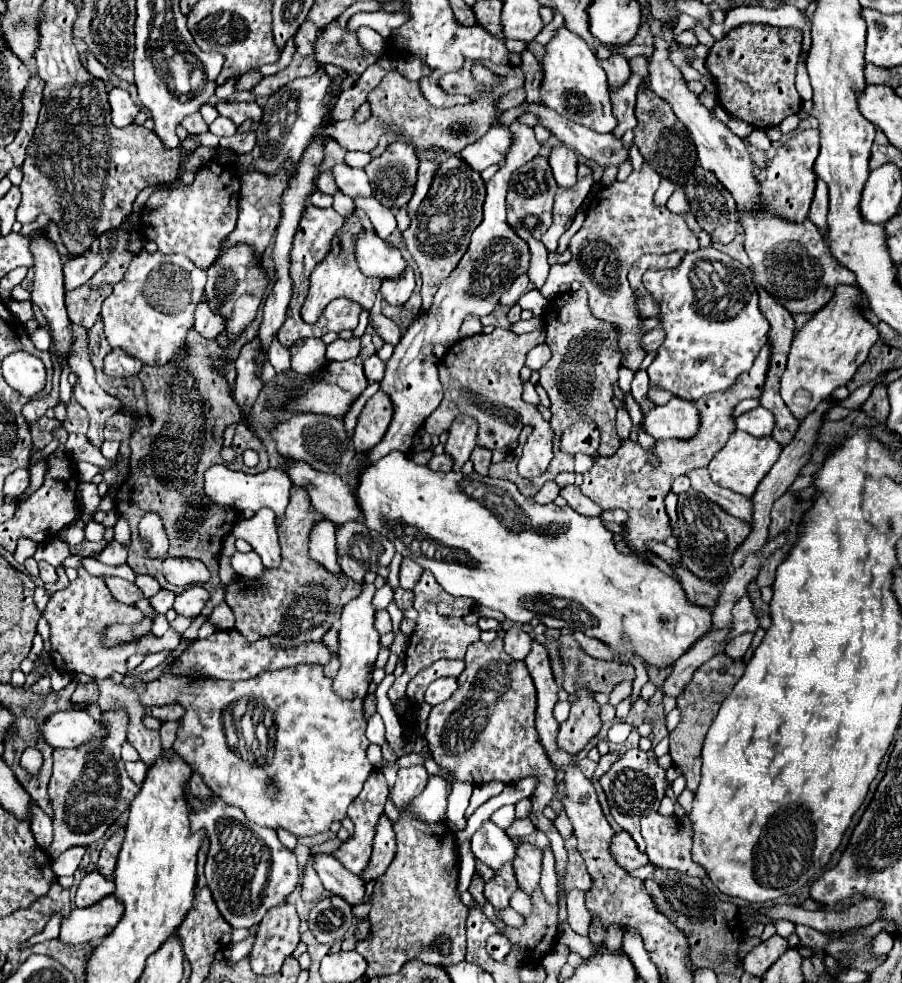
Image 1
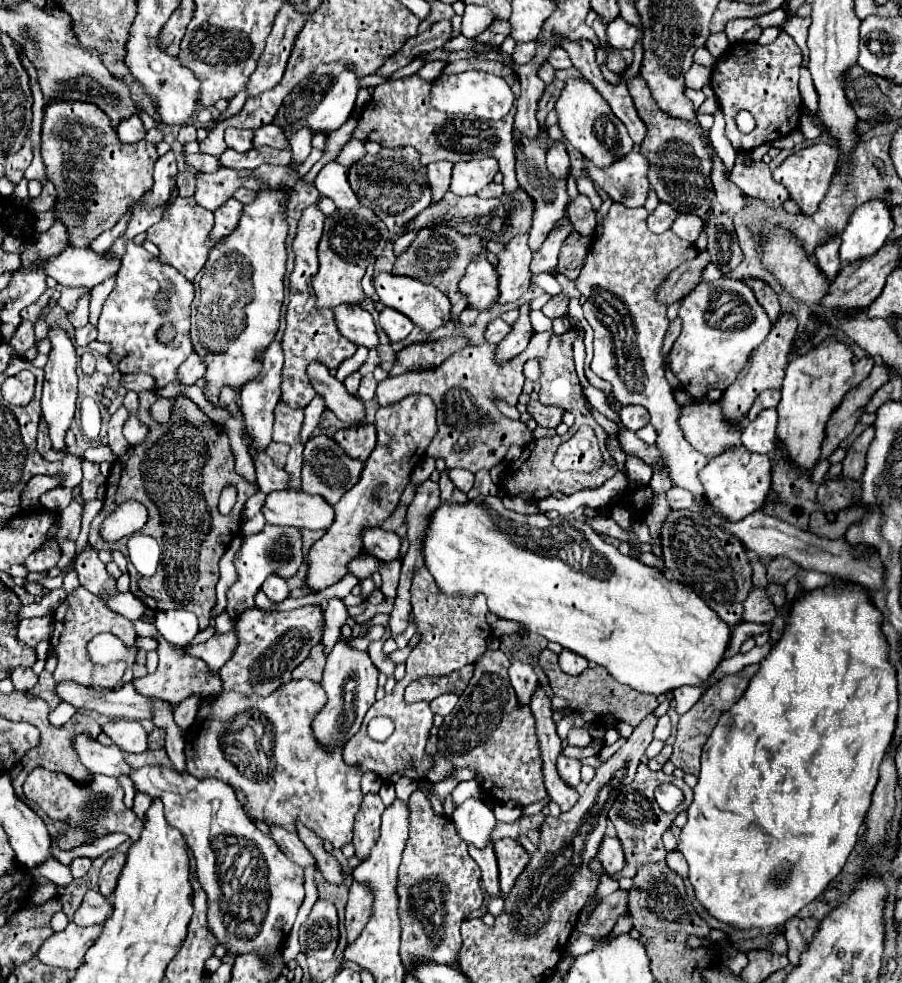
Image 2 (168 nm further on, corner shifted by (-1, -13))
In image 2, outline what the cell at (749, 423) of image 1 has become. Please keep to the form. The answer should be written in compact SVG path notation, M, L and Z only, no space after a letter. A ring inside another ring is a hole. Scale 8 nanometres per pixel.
M764 409L754 421L750 421L742 431L742 445L748 451L772 455L776 447L776 409Z

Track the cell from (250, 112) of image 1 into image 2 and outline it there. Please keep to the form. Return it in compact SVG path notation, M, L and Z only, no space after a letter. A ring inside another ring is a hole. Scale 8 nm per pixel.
M270 123L254 129L254 147L264 147L264 145L270 145L274 149L288 149L286 137L278 125Z

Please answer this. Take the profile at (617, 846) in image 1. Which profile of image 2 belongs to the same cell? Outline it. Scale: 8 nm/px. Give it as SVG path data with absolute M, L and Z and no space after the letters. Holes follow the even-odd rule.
M604 837L600 849L598 849L598 859L602 861L604 869L608 875L616 875L620 869L624 869L624 851L618 839Z

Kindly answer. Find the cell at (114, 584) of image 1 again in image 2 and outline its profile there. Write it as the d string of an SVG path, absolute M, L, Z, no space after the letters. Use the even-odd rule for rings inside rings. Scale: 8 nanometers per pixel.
M96 549L92 551L84 551L78 555L76 559L76 573L80 577L80 583L94 595L108 599L118 595L118 587L116 587L116 579L106 571L104 563L98 559Z

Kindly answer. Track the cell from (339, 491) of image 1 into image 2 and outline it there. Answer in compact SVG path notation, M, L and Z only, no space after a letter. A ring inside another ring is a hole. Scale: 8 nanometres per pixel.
M380 527L364 529L362 531L362 547L364 547L364 551L368 551L370 555L374 555L382 561L392 561L392 559L398 559L400 539L396 533L384 531Z

